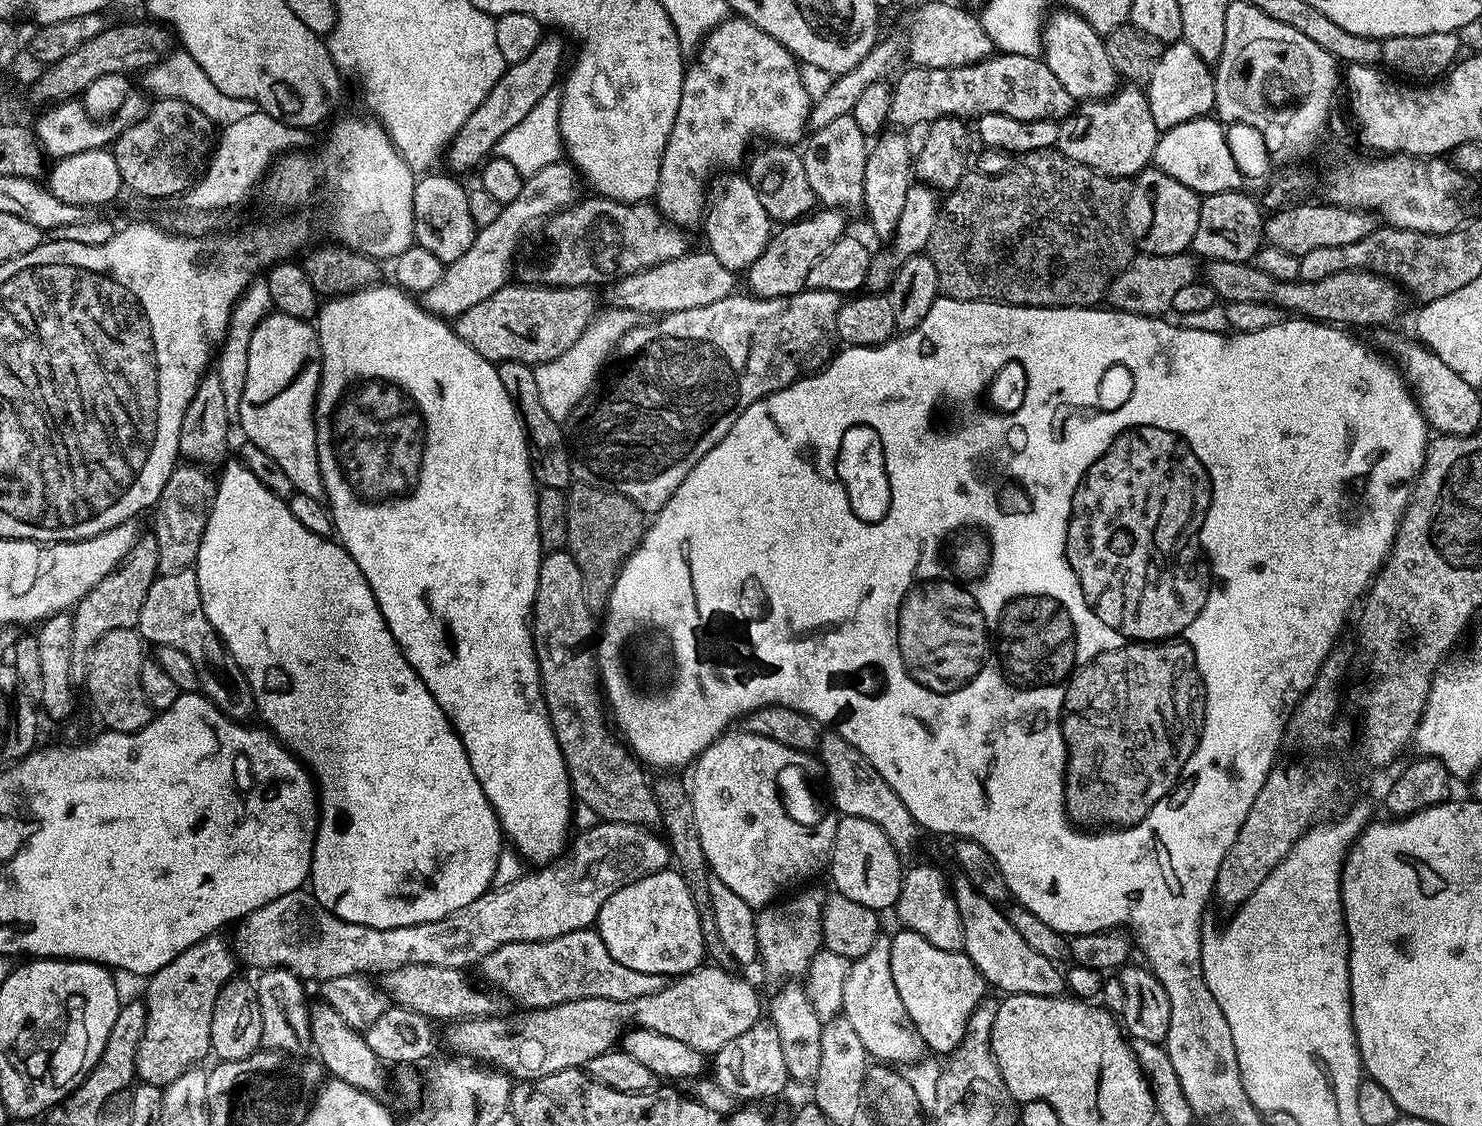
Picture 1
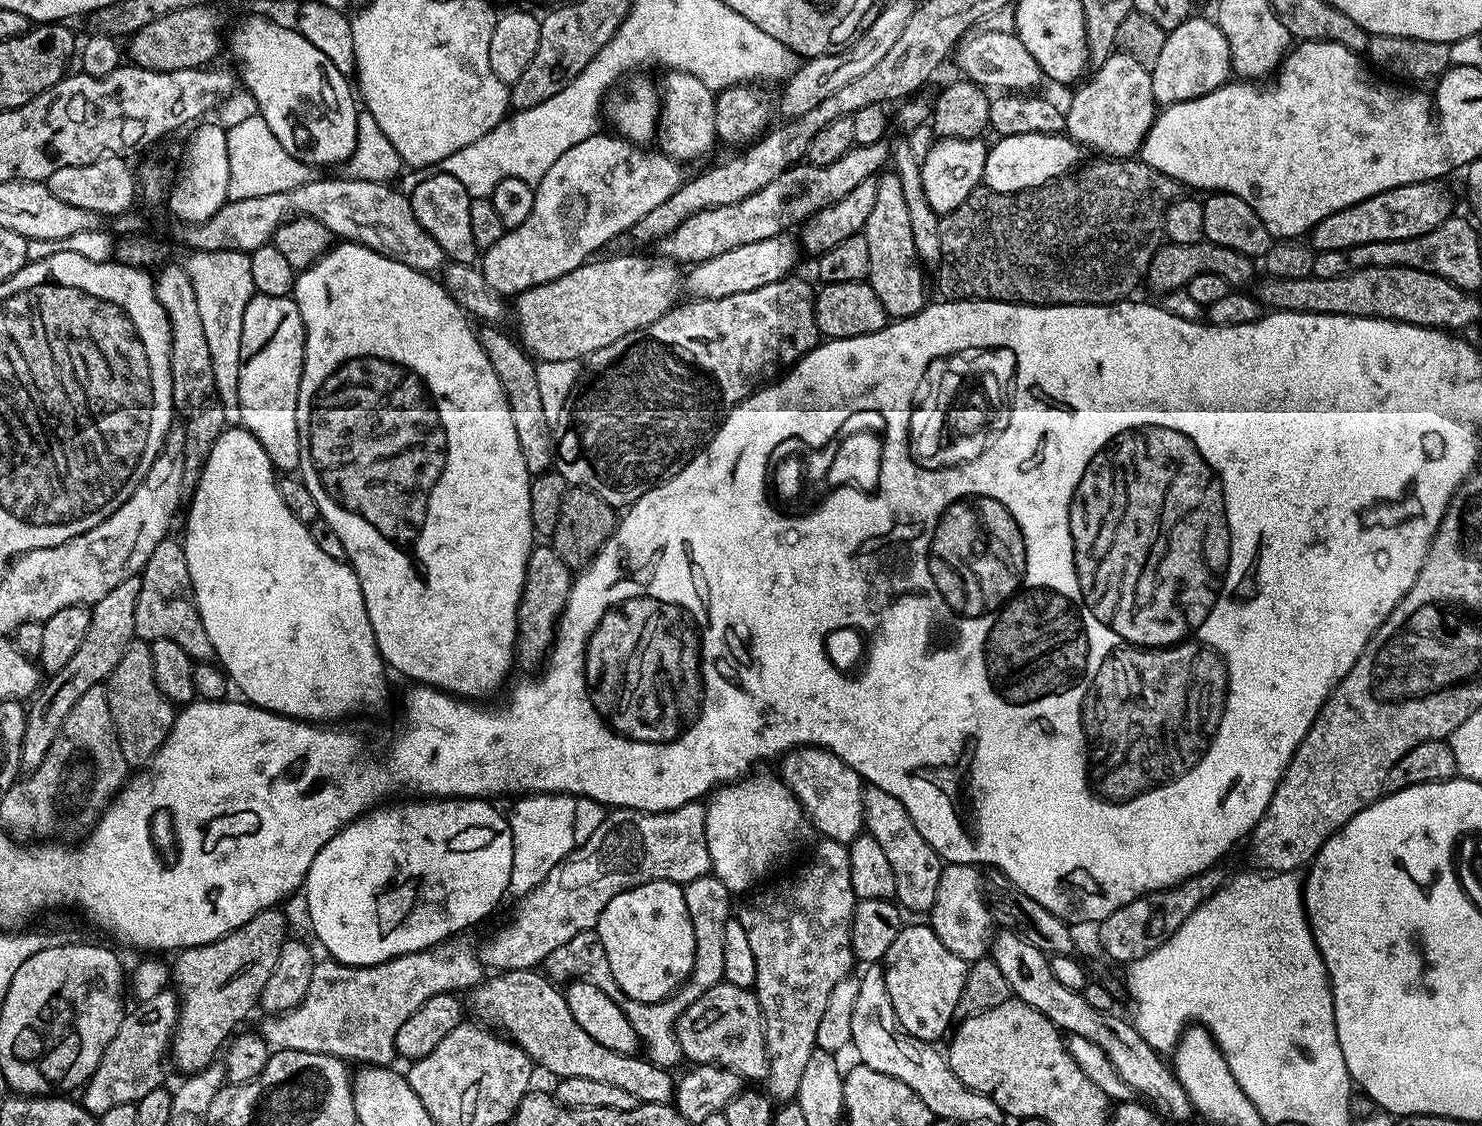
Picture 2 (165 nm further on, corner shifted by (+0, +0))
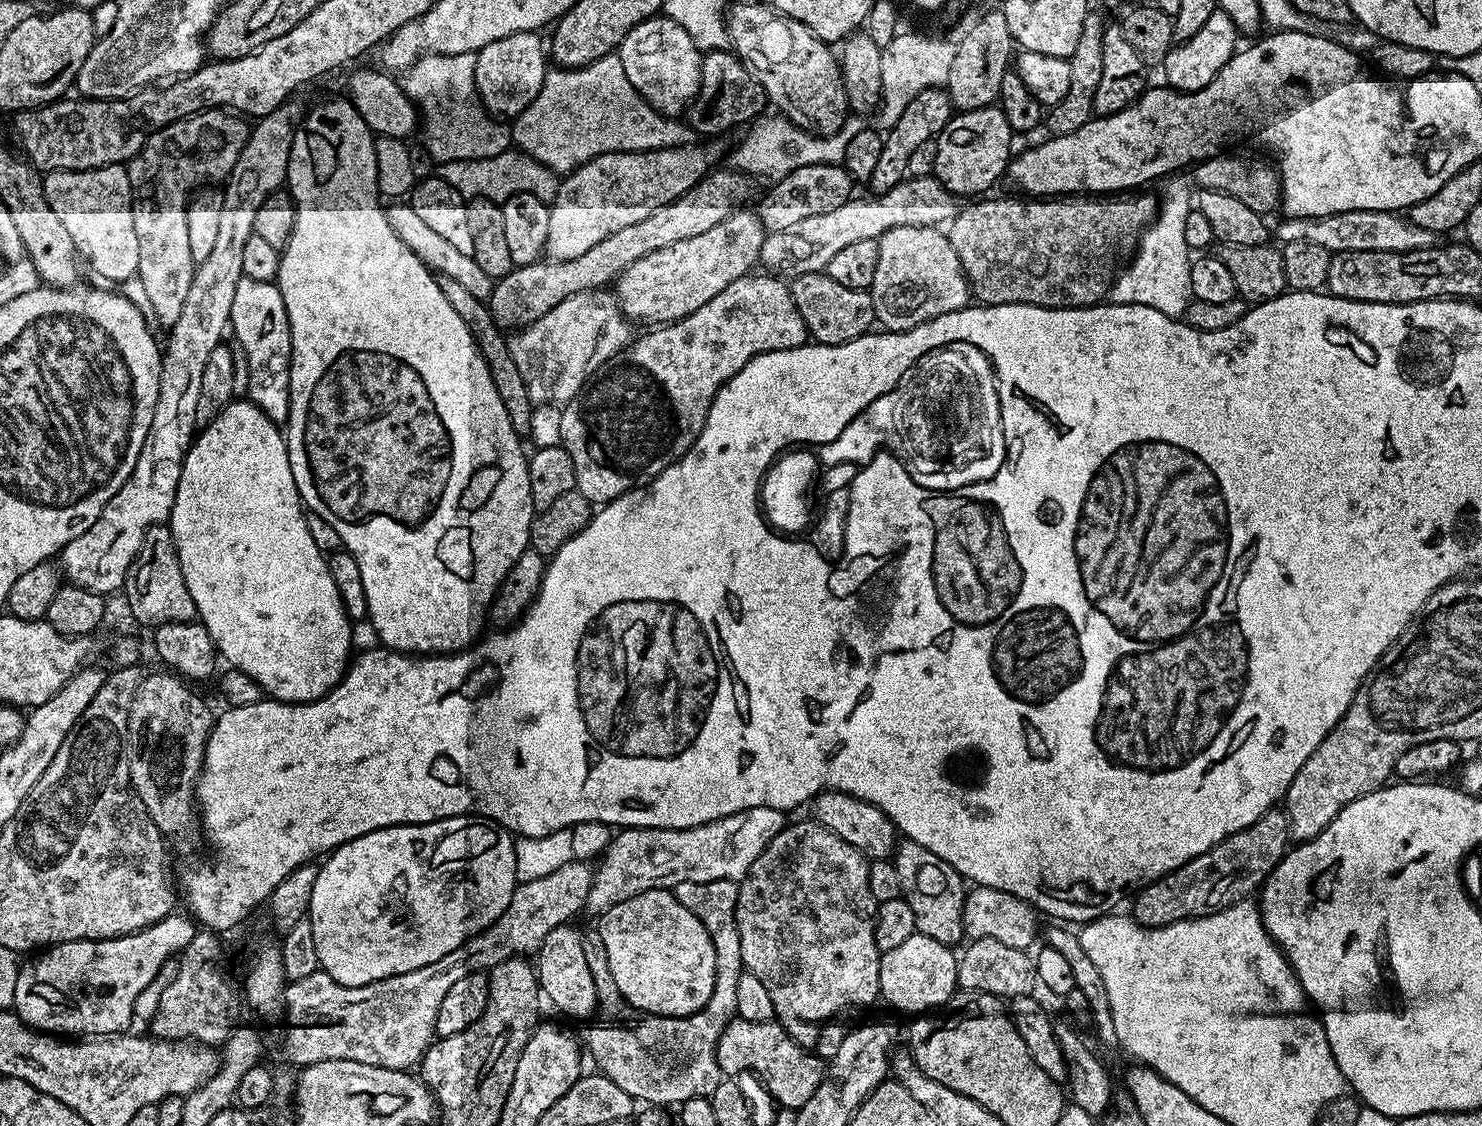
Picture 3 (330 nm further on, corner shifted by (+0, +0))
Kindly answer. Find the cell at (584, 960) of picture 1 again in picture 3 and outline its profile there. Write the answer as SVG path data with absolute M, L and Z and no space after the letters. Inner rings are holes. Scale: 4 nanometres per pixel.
M715 880L714 882L678 882L678 886L674 890L678 902L682 902L682 906L686 906L695 914L702 922L702 926L706 926L706 930L712 936L714 942L714 954L716 955L716 981L714 982L714 994L710 994L710 1002L706 1002L706 1006L702 1006L702 1010L698 1010L694 1014L689 1016L651 1016L648 1012L641 1012L639 1008L632 1007L631 1004L625 1000L624 995L618 990L618 986L614 986L614 974L610 974L610 962L604 957L604 947L602 946L602 934L598 930L590 930L584 932L584 962L590 966L592 971L592 987L596 990L596 998L598 1001L599 1015L604 1015L601 1018L600 1024L608 1032L620 1032L624 1028L624 1052L600 1052L596 1056L596 1064L603 1075L610 1078L610 1082L616 1083L618 1086L622 1086L622 1090L626 1090L626 1094L630 1094L633 1101L643 1103L648 1106L679 1106L685 1104L690 1098L698 1098L699 1096L711 1097L714 1090L718 1090L720 1081L722 1079L722 1073L718 1066L718 1058L716 1057L716 1047L718 1046L718 1038L726 1030L726 1026L736 1016L736 1007L738 1006L738 978L742 978L742 974L745 972L744 959L742 958L742 942L740 941L740 935L738 934L738 922L736 921L736 907L738 906L738 894L740 893L740 886L737 881L734 880Z

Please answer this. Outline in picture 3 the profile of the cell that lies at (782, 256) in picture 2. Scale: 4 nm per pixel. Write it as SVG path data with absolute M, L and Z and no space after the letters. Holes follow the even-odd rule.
M935 175L906 178L898 186L894 186L894 190L869 197L869 200L853 198L838 206L838 210L806 218L786 230L767 233L760 251L763 267L768 267L765 269L784 278L823 272L827 269L830 258L834 258L834 254L840 253L853 242L875 240L896 226L944 226L955 218L958 211L957 197L946 191Z

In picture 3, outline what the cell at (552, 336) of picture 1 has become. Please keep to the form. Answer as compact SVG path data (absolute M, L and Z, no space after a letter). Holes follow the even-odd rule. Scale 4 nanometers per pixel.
M741 210L730 214L718 226L711 230L705 230L695 238L682 238L682 242L674 242L670 246L657 248L655 252L646 254L635 260L628 268L625 268L614 281L614 295L616 303L620 305L620 311L628 317L629 321L656 320L657 325L675 324L676 321L694 314L698 306L706 306L714 294L722 294L730 282L738 282L738 278L749 275L755 264L761 263L760 251L764 245L766 235L759 215L755 211Z

